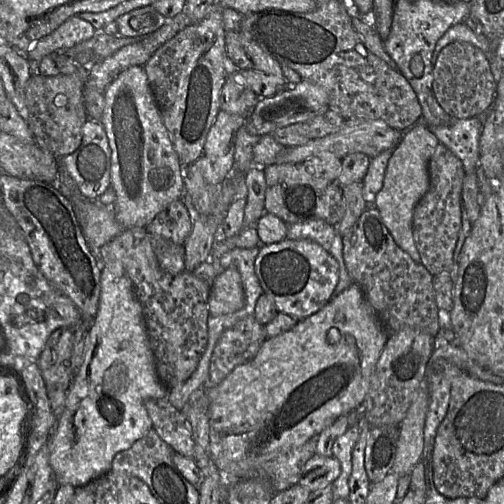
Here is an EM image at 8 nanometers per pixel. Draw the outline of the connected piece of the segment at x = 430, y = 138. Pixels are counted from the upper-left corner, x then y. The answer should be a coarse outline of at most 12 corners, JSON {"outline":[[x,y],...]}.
{"outline":[[413,124],[388,161],[375,205],[395,243],[421,263],[416,205],[439,141]]}

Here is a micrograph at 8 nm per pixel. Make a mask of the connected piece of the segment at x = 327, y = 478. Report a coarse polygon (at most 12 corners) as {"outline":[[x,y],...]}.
{"outline":[[314,453],[298,484],[312,492],[332,484],[337,458]]}

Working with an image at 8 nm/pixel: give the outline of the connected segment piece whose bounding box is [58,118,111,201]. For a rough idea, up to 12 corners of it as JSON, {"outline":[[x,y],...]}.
{"outline":[[101,121],[83,125],[80,146],[58,158],[91,201],[111,185]]}

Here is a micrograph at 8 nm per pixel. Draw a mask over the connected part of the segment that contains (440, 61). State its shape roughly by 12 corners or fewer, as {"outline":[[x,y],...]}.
{"outline":[[464,42],[437,57],[435,97],[452,117],[493,109],[498,80]]}

